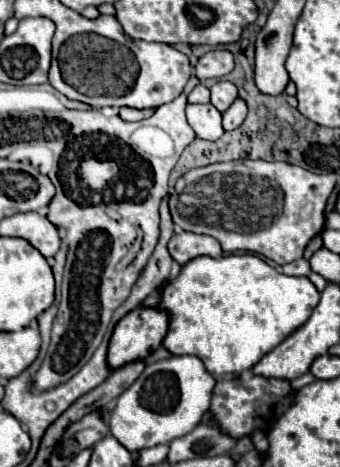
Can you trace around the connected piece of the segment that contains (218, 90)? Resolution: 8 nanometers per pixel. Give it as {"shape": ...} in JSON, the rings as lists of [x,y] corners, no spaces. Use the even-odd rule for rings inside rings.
{"shape":[[[221,80],[221,82],[215,82],[213,88],[211,88],[211,104],[219,110],[219,112],[225,112],[237,98],[237,88],[233,82],[227,82],[227,80]]]}

